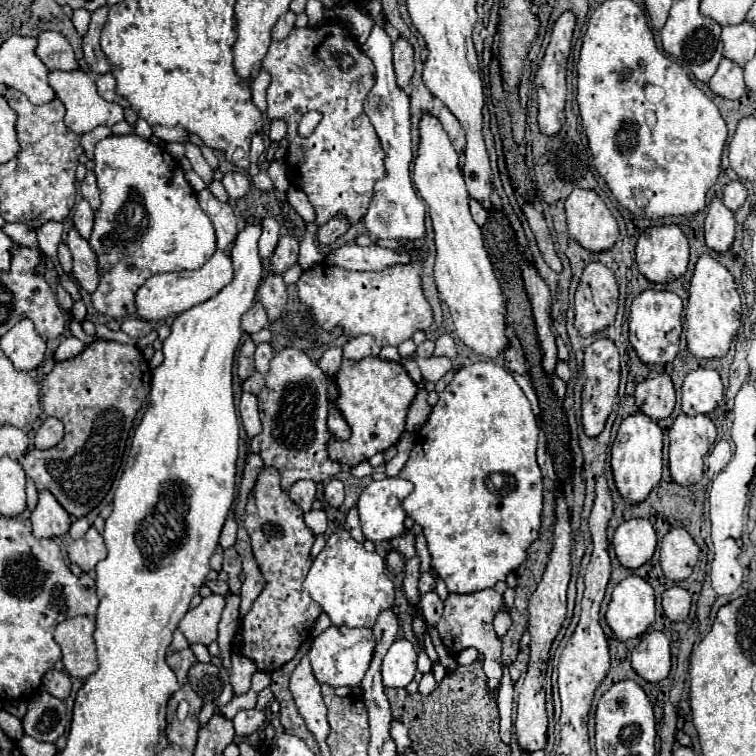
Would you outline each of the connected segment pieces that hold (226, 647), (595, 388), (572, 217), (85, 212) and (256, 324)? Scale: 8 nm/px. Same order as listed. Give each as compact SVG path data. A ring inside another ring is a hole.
M230 593L226 597L226 607L224 607L224 613L222 613L222 619L220 619L220 625L218 625L218 645L220 645L222 661L224 661L226 669L230 667L232 637L234 637L234 631L238 627L238 619L240 619L238 607L240 607L240 595Z
M596 339L586 351L584 351L584 391L582 391L582 423L584 431L588 437L596 437L602 433L604 423L614 407L614 399L618 393L618 383L620 383L620 355L618 347L614 345L612 339Z
M574 189L566 199L570 235L588 251L606 251L618 239L618 223L592 189Z
M82 199L82 201L76 205L72 221L74 221L74 229L80 233L80 237L88 239L88 237L90 237L90 233L92 233L94 211L90 209L90 205L88 205L88 201L86 201L86 199Z
M258 301L252 305L250 311L246 311L246 313L242 315L242 329L244 329L246 333L250 333L250 335L252 335L252 333L258 333L260 329L268 326L269 321L266 311Z

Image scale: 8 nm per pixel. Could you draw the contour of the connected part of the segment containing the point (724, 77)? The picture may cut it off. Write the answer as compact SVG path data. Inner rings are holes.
M726 57L720 61L720 67L708 85L716 95L724 99L740 99L746 93L742 67Z

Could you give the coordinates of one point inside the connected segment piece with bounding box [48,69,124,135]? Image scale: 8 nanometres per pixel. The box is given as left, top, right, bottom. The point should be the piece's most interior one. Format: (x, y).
(85, 109)

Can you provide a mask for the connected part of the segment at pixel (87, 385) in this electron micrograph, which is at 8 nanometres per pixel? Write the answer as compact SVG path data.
M94 341L88 345L82 355L56 363L52 373L42 381L41 402L47 416L60 419L65 427L64 439L52 449L30 449L22 457L22 467L26 475L36 483L38 489L48 489L58 503L72 515L84 517L88 515L110 491L112 481L122 465L122 453L126 449L126 439L132 429L134 417L142 407L144 399L148 397L150 389L150 367L144 355L124 343L116 341Z

